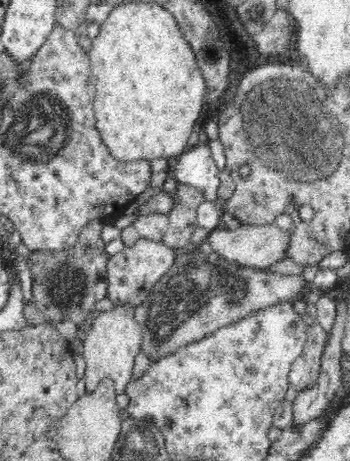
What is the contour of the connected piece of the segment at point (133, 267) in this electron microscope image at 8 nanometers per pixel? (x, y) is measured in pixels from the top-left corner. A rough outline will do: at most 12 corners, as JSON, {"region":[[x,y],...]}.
{"region":[[140,236],[106,260],[106,296],[135,307],[177,251]]}

